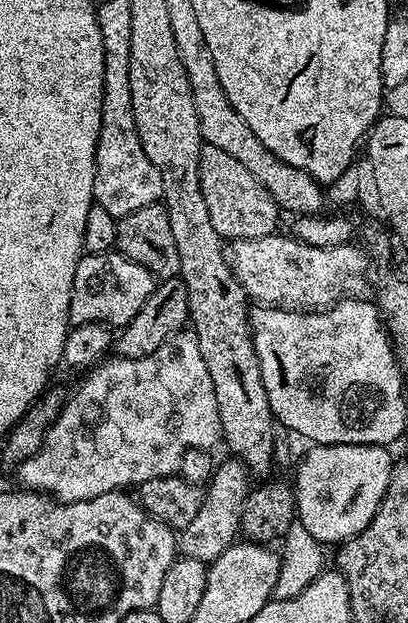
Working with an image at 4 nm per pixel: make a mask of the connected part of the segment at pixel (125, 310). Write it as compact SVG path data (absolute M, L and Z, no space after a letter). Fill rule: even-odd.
M86 253L78 260L76 275L72 279L70 296L71 326L84 323L100 323L111 327L127 325L144 307L148 295L152 295L155 277L140 263L132 263L121 253Z

